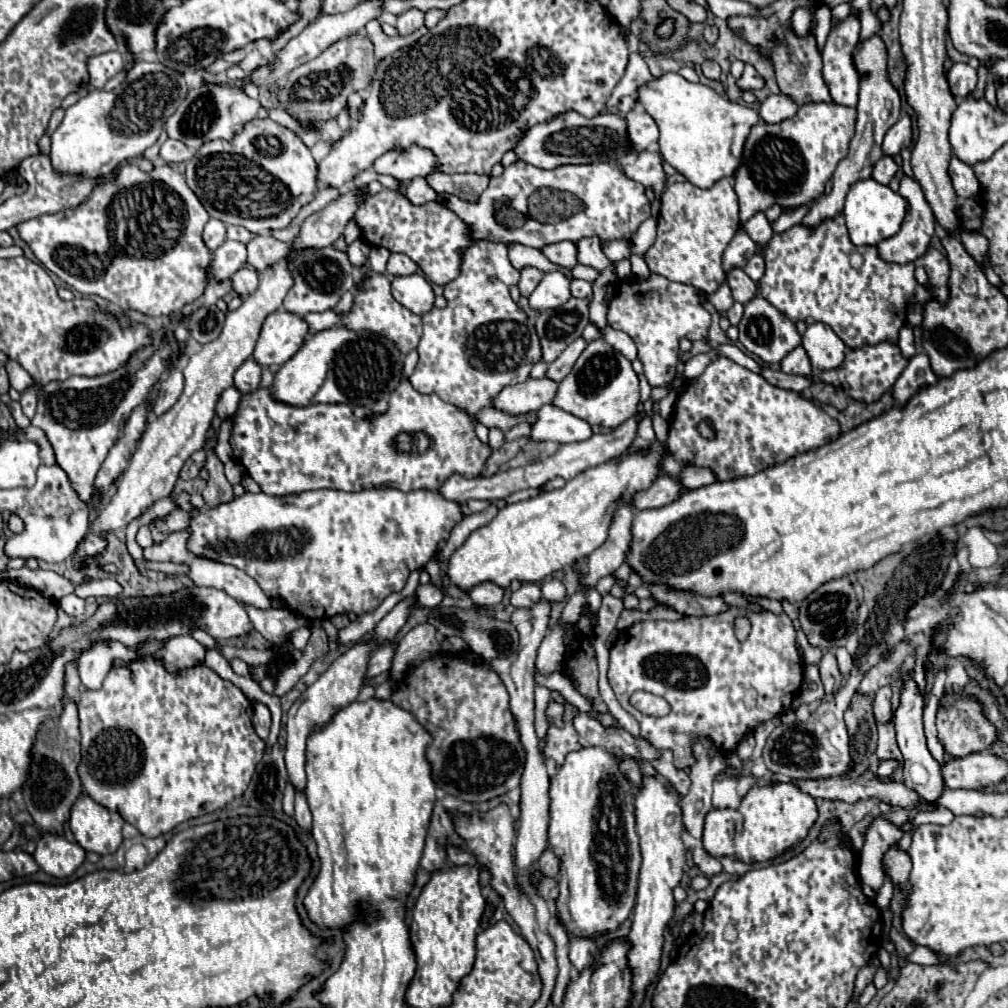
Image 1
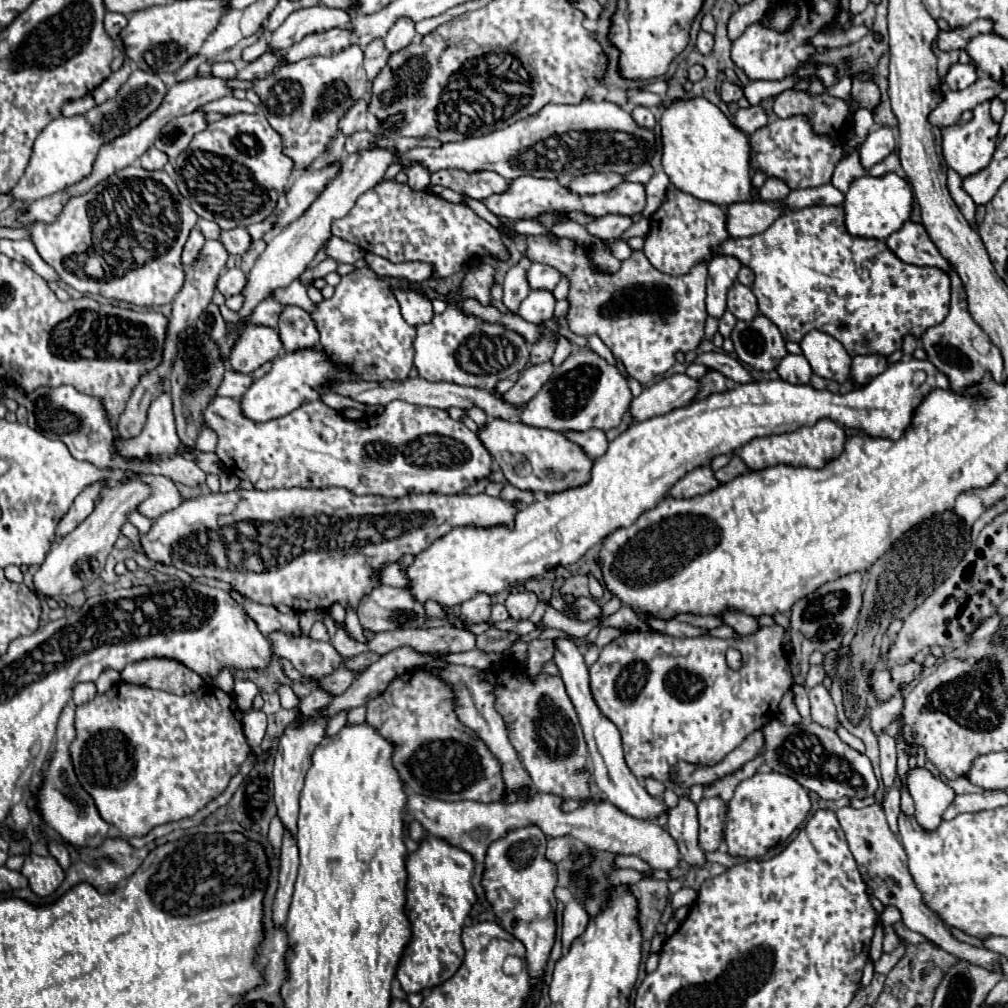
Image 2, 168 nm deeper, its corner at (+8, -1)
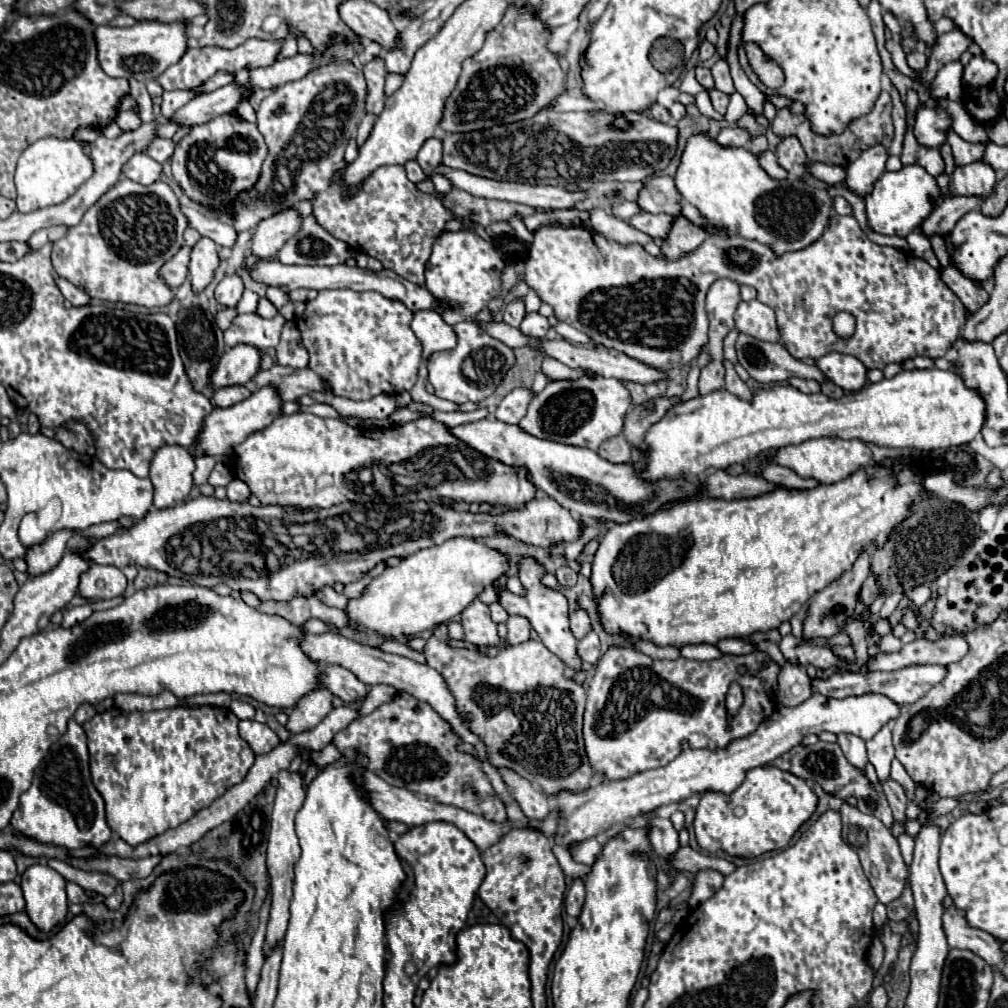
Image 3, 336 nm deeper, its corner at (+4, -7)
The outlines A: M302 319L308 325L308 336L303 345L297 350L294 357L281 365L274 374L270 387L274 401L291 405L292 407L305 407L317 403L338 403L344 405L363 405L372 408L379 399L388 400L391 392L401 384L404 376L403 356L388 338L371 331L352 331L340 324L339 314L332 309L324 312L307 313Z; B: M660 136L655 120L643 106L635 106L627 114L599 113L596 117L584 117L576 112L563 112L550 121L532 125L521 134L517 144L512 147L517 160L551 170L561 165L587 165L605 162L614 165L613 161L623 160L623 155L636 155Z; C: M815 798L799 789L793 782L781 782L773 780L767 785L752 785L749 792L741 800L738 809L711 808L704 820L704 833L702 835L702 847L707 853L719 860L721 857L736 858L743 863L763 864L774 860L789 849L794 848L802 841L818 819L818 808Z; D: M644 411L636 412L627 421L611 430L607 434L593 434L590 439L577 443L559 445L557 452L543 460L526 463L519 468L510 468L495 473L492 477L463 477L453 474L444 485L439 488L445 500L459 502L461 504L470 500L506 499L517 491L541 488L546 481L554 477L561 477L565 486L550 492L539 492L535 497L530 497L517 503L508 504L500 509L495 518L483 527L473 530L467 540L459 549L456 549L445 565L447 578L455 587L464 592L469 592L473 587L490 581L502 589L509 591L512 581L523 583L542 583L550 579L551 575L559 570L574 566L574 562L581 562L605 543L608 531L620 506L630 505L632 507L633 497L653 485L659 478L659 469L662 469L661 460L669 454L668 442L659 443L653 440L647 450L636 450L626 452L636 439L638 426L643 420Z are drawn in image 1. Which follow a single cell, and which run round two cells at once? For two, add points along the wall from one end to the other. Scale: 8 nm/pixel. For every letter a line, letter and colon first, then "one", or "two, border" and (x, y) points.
A: two, border (340, 325), (319, 330), (308, 336)
B: two, border (625, 115), (628, 139), (634, 154)
C: one
D: two, border (626, 452), (613, 456), (599, 464), (589, 466), (566, 481)

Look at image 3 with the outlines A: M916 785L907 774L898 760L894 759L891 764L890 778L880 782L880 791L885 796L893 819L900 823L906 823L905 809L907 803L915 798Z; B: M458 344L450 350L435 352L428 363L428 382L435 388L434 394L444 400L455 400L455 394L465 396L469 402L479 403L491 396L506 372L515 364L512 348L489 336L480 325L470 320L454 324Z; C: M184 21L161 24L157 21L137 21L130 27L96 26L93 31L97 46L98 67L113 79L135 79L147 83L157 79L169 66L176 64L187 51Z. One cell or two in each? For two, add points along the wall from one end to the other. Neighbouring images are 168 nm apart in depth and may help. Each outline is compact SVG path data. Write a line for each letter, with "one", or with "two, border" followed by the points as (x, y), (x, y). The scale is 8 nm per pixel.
A: two, border (890, 777), (902, 788), (908, 801)
B: one
C: one

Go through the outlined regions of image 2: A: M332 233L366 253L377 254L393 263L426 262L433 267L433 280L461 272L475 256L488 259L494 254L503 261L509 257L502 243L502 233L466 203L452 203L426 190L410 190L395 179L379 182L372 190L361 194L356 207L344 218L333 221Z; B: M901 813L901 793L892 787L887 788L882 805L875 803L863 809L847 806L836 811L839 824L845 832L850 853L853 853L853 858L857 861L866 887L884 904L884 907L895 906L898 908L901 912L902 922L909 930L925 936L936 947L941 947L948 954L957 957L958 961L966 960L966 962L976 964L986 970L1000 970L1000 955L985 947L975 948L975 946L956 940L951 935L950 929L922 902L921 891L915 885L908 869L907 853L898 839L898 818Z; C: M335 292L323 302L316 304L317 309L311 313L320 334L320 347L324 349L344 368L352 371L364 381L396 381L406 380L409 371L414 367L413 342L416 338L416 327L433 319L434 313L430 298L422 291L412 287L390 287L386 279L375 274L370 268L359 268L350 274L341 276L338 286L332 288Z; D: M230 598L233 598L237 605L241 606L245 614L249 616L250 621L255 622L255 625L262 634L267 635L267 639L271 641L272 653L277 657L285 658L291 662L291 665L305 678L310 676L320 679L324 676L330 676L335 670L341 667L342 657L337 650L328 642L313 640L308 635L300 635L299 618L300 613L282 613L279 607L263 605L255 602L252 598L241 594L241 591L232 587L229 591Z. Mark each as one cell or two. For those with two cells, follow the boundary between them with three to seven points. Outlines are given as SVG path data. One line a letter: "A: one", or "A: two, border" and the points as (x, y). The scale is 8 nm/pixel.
A: one
B: two, border (882, 805), (888, 827), (897, 835)
C: two, border (392, 287), (390, 291), (399, 305), (400, 314), (408, 323), (415, 327)
D: two, border (266, 634), (280, 629), (299, 635)

